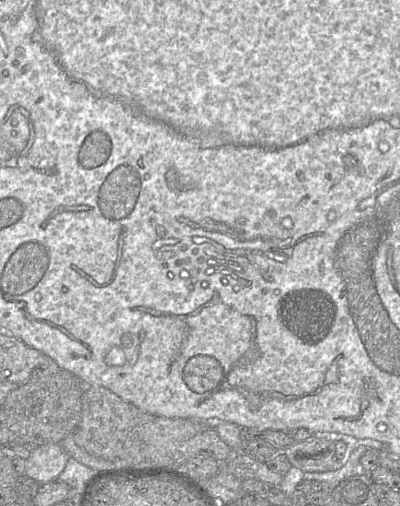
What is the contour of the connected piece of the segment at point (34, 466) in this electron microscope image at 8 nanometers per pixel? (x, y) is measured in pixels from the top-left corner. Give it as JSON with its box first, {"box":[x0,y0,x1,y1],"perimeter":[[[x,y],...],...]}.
{"box":[25,443,70,484],"perimeter":[[[59,443],[40,444],[30,448],[25,475],[39,484],[58,478],[70,458]]]}

